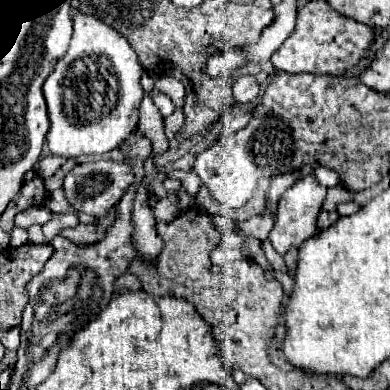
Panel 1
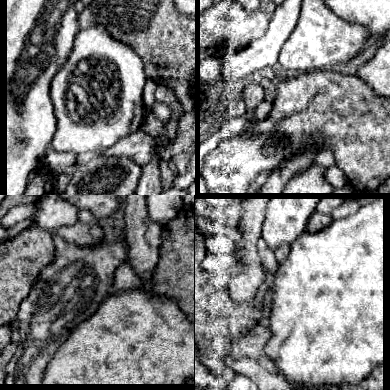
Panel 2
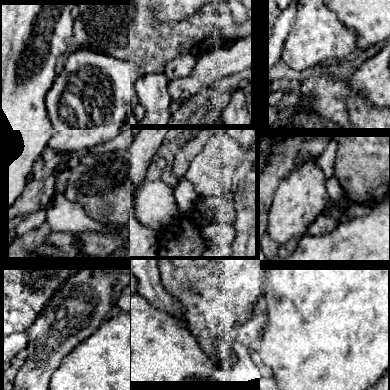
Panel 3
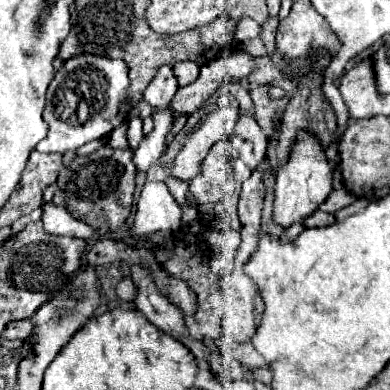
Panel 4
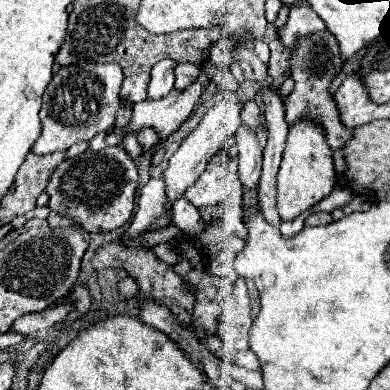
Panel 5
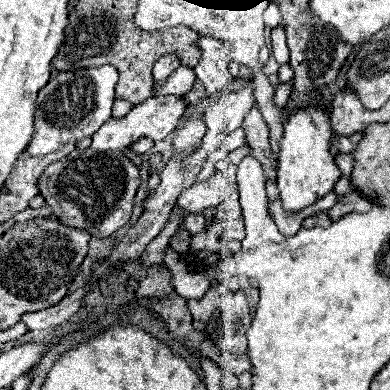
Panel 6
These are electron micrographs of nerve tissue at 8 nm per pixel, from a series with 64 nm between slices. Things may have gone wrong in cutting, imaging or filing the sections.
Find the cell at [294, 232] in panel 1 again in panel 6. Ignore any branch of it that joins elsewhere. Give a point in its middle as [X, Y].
[307, 173]

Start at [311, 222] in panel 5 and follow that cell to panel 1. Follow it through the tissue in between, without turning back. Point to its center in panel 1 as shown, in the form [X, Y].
[326, 219]

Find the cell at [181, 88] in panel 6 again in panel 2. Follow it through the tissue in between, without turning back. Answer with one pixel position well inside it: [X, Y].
[208, 70]

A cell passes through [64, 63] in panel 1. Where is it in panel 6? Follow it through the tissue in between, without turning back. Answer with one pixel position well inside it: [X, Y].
[74, 105]

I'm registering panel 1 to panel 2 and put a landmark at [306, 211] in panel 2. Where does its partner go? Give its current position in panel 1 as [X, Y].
[313, 208]

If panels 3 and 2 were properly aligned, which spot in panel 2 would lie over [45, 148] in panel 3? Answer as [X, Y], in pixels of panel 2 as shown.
[43, 151]

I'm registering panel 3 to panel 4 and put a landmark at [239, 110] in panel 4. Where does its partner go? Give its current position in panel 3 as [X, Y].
[230, 103]

